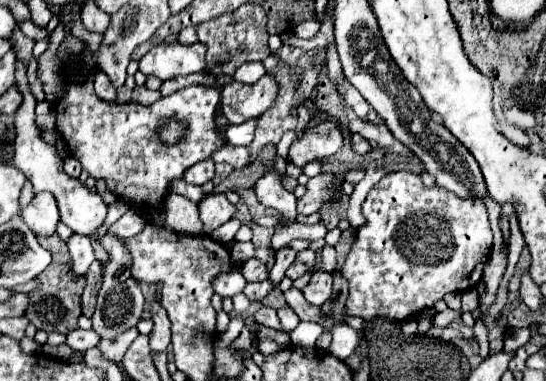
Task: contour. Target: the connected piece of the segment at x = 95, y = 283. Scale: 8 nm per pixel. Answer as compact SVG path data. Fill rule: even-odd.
M93 263L87 273L85 273L85 279L87 279L87 285L85 285L85 291L83 291L83 315L85 317L91 317L93 311L95 311L95 299L97 299L97 293L101 289L101 263Z

